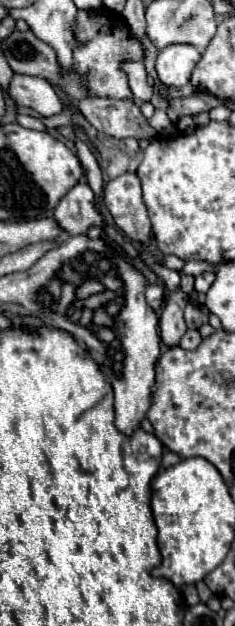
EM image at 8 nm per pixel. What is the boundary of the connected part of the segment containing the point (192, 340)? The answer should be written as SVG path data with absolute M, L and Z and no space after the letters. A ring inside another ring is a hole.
M186 330L186 334L184 334L182 340L180 340L180 348L184 348L184 350L194 350L194 348L198 348L200 342L202 342L202 336L200 336L198 330Z

